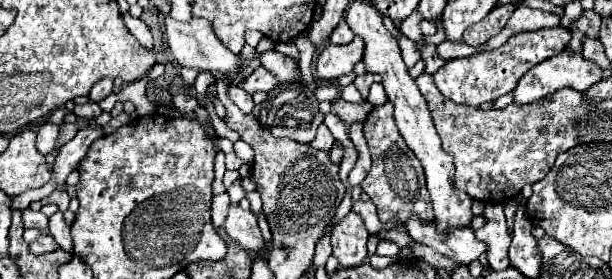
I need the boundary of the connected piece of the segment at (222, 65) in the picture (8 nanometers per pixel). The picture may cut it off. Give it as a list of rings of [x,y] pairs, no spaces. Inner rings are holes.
[[[165,18],[165,34],[167,34],[167,44],[175,56],[175,60],[183,68],[195,68],[195,70],[205,70],[211,74],[231,74],[241,68],[241,56],[227,50],[223,42],[215,36],[213,26],[205,18],[191,18],[191,22],[177,22],[173,18]]]

